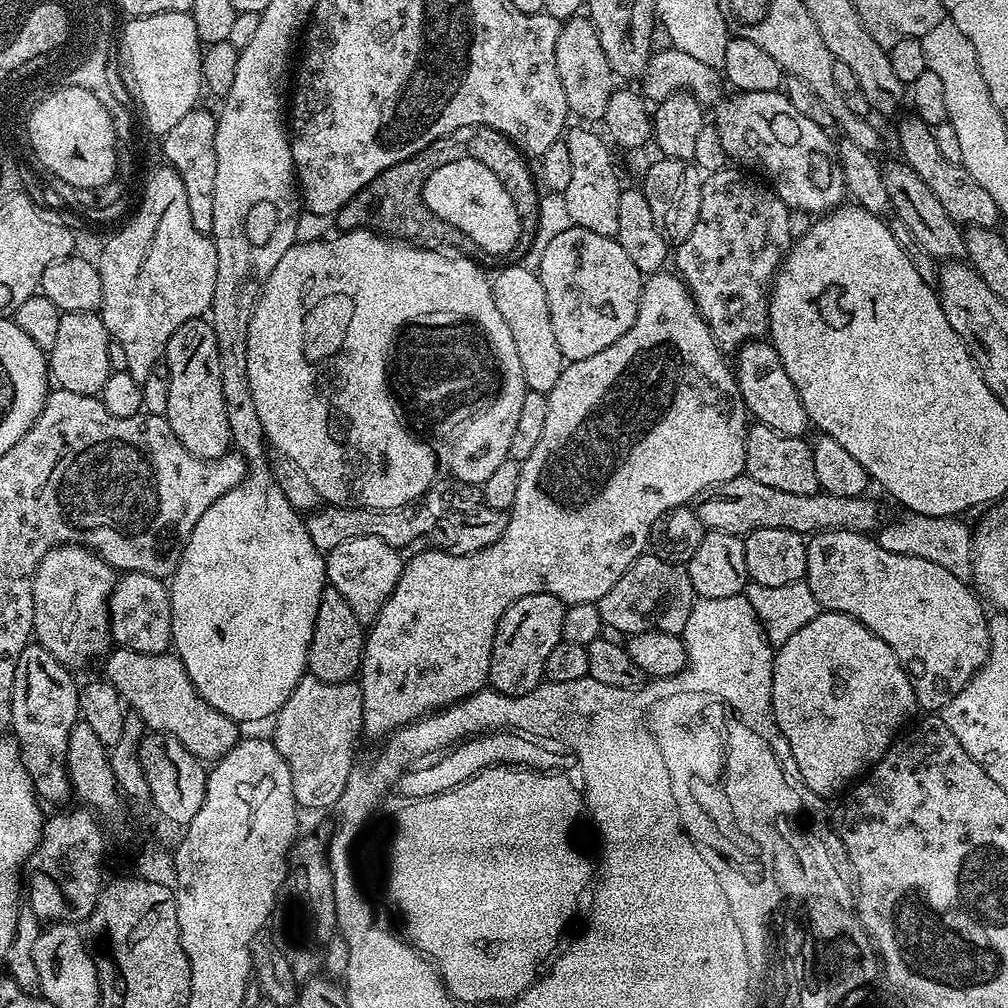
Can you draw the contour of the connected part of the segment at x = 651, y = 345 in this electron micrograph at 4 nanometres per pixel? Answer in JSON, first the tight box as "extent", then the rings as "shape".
{"extent":[358,270,750,738],"shape":[[[661,270],[651,273],[643,281],[640,289],[640,305],[634,318],[634,326],[614,342],[614,346],[606,346],[606,350],[598,350],[598,354],[590,354],[590,358],[582,358],[565,363],[558,382],[554,382],[554,390],[546,393],[546,427],[542,430],[542,438],[538,446],[534,446],[534,454],[519,465],[520,477],[516,480],[516,493],[512,496],[512,513],[506,516],[504,533],[492,544],[485,544],[478,552],[453,554],[452,552],[420,552],[404,565],[404,572],[398,578],[398,586],[390,594],[390,598],[382,606],[382,610],[371,621],[364,641],[364,656],[360,659],[358,683],[362,690],[362,722],[363,735],[387,738],[397,729],[403,728],[425,716],[457,704],[475,692],[485,691],[488,684],[488,667],[492,653],[492,639],[496,633],[502,614],[518,598],[526,594],[554,594],[566,606],[569,604],[594,604],[626,574],[626,570],[638,557],[645,555],[649,547],[651,527],[664,512],[672,508],[682,507],[696,499],[699,492],[718,486],[722,482],[730,482],[730,478],[745,475],[746,462],[745,435],[750,427],[750,416],[744,406],[744,399],[738,390],[736,373],[733,365],[724,356],[719,344],[710,334],[702,314],[696,309],[692,292],[684,285],[684,281],[672,270]]]}

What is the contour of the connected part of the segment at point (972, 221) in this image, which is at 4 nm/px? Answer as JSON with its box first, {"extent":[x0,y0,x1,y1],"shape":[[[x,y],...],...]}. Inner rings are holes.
{"extent":[896,114,1002,230],"shape":[[[908,114],[896,132],[896,140],[900,143],[901,154],[904,155],[901,156],[903,163],[910,165],[914,174],[918,174],[918,178],[922,178],[926,186],[930,186],[934,198],[942,202],[946,214],[950,214],[956,224],[992,230],[1001,223],[1002,217],[998,206],[994,206],[994,198],[990,198],[990,194],[986,194],[986,190],[982,190],[982,186],[978,186],[978,182],[970,178],[963,164],[946,162],[938,147],[935,131],[926,122],[922,122],[922,118]]]}

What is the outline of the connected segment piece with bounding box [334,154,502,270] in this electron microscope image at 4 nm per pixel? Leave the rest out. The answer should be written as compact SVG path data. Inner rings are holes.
M417 154L382 170L354 198L350 198L334 213L335 227L340 232L353 232L359 228L367 228L381 236L403 240L415 244L417 248L434 248L447 250L452 254L465 256L485 270L496 270L501 267L501 257L491 256L483 252L478 245L462 230L450 226L450 222L442 222L424 204L424 183L429 169L424 168L423 155Z

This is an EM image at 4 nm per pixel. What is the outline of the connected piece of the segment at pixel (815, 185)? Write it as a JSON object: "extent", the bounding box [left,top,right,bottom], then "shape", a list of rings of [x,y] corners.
{"extent":[714,91,845,214],"shape":[[[783,91],[736,92],[729,100],[721,99],[714,112],[714,123],[729,161],[765,172],[772,191],[789,209],[823,214],[845,203],[837,141],[828,137],[829,129],[810,122],[806,114],[798,114]]]}

